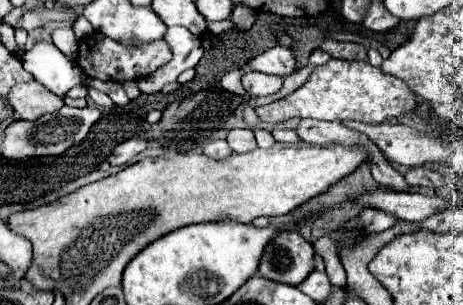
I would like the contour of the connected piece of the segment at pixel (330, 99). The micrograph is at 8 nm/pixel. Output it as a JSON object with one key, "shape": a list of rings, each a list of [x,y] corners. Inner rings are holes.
{"shape":[[[330,60],[316,66],[310,78],[296,92],[266,106],[258,106],[258,116],[264,122],[284,122],[288,118],[316,118],[316,120],[358,120],[366,124],[380,124],[398,118],[416,108],[416,96],[400,78],[382,74],[380,68],[362,60]]]}

